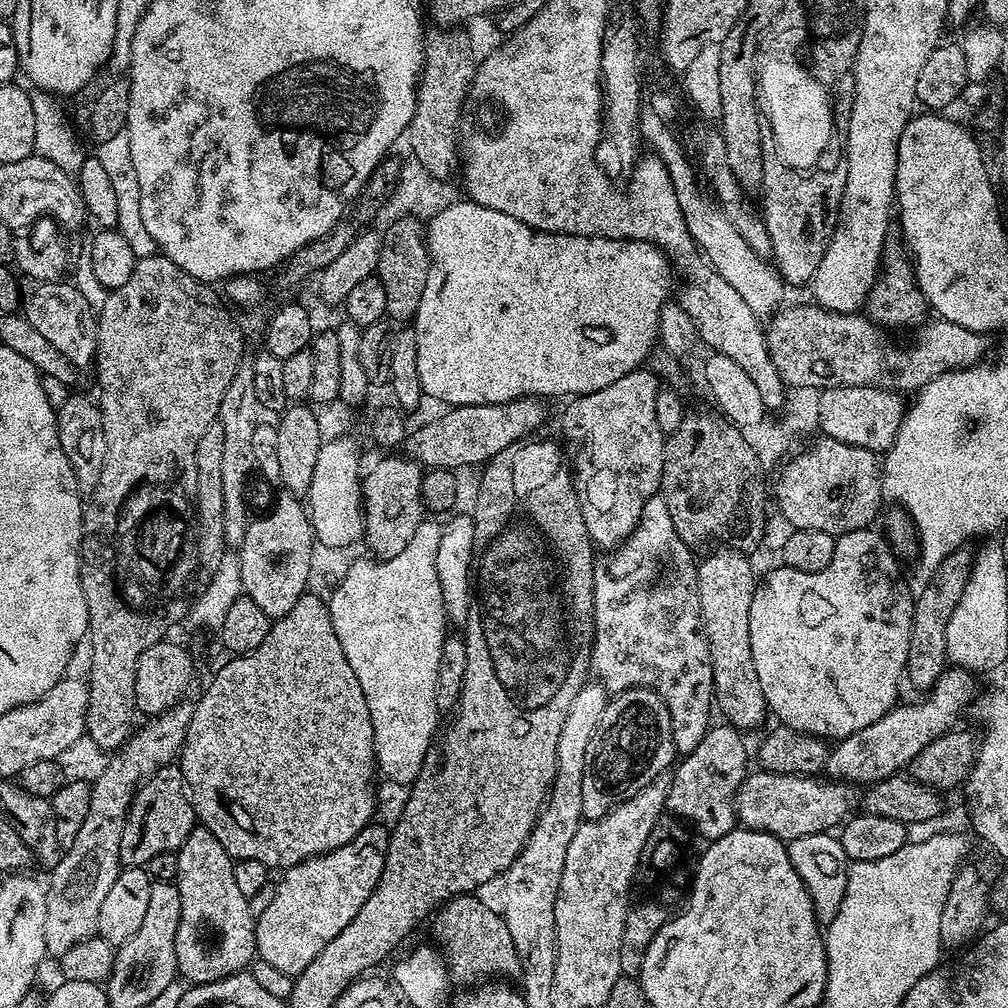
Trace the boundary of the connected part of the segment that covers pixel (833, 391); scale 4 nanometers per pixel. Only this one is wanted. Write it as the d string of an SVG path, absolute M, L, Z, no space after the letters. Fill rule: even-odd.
M884 386L871 388L825 388L821 391L819 431L829 440L862 446L877 454L887 453L904 420L906 400Z

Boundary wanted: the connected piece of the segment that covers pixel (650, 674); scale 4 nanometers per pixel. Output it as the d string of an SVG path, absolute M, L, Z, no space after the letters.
M657 494L651 496L642 506L640 520L636 523L635 530L625 538L623 544L615 550L595 561L594 575L596 577L596 593L592 603L592 622L595 625L595 632L592 635L592 663L591 671L595 679L603 684L605 689L613 693L623 692L625 688L652 688L668 704L670 710L670 722L672 723L672 733L676 743L677 753L687 754L702 742L702 738L707 734L708 729L713 727L712 712L714 716L714 693L712 690L712 663L710 662L710 650L708 649L708 639L704 637L704 625L700 623L700 603L698 602L698 567L697 557L692 557L693 549L682 538L678 538L678 530L674 530L674 522L670 522L670 514L666 510L666 502L663 496Z

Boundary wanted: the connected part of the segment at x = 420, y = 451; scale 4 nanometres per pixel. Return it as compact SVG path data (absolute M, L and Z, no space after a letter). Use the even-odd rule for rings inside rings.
M519 396L517 400L511 400L505 404L461 404L452 406L447 409L445 416L440 416L437 420L428 420L425 424L420 424L411 429L408 437L405 438L402 445L403 455L409 460L416 461L417 464L425 469L429 468L450 468L453 470L461 470L460 468L468 468L471 464L483 466L489 460L502 450L506 450L506 446L523 441L525 438L531 437L544 424L544 404L543 399L535 396Z

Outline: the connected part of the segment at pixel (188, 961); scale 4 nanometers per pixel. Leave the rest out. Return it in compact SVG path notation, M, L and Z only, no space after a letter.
M203 826L192 829L186 842L182 842L182 846L176 852L176 857L178 874L174 883L182 898L178 938L174 938L177 973L192 986L218 982L227 976L243 973L256 956L256 922L250 914L248 897L238 891L238 886L234 883L232 857L226 854L222 842L218 842L218 838L214 838L214 834L210 834L210 830Z

